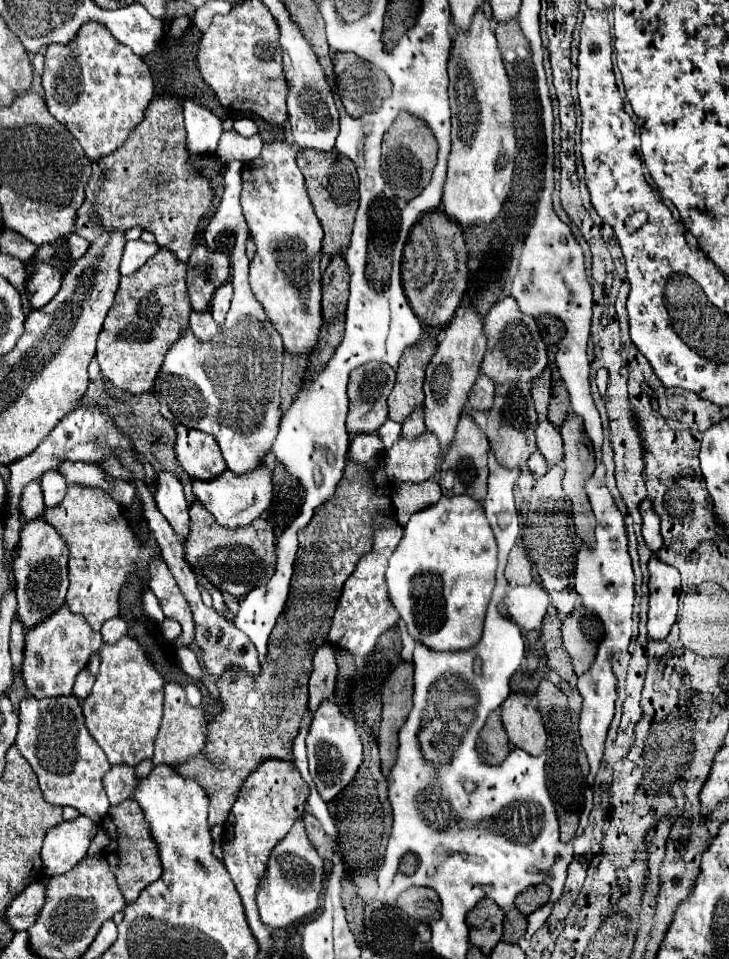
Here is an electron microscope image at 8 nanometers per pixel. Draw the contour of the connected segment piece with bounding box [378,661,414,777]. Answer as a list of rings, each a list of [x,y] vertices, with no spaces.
[[[400,661],[390,679],[382,687],[382,721],[378,731],[378,747],[382,759],[382,771],[388,777],[398,751],[398,731],[404,725],[414,693],[414,665]]]

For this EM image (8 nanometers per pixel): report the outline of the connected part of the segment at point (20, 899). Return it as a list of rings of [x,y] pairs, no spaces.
[[[46,879],[30,883],[8,907],[6,919],[14,931],[26,931],[42,911],[42,905],[46,901]]]

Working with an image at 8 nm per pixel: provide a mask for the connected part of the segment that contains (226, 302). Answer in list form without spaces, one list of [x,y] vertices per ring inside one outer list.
[[[226,281],[216,293],[214,293],[214,299],[210,303],[210,311],[212,311],[212,317],[218,325],[224,323],[226,319],[226,313],[230,309],[230,301],[232,301],[232,283]]]

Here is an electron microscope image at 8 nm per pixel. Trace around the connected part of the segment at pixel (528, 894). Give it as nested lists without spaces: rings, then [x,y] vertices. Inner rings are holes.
[[[540,883],[540,885],[528,887],[524,893],[520,893],[516,897],[514,905],[522,915],[530,915],[532,911],[536,911],[544,903],[548,903],[548,897],[550,897],[550,887],[546,883]]]

